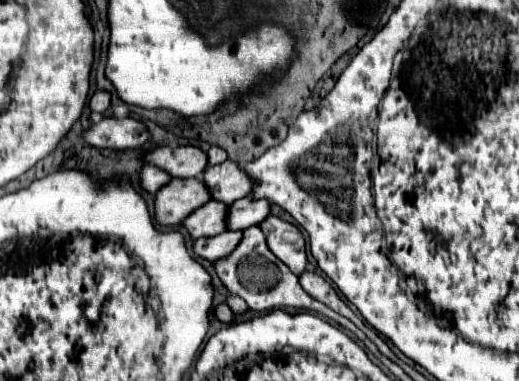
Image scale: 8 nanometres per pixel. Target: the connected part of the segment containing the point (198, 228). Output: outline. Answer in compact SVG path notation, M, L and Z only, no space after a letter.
M209 200L205 206L189 214L189 218L185 218L185 222L181 224L187 228L193 240L201 236L217 236L225 230L225 212L227 212L227 204Z

